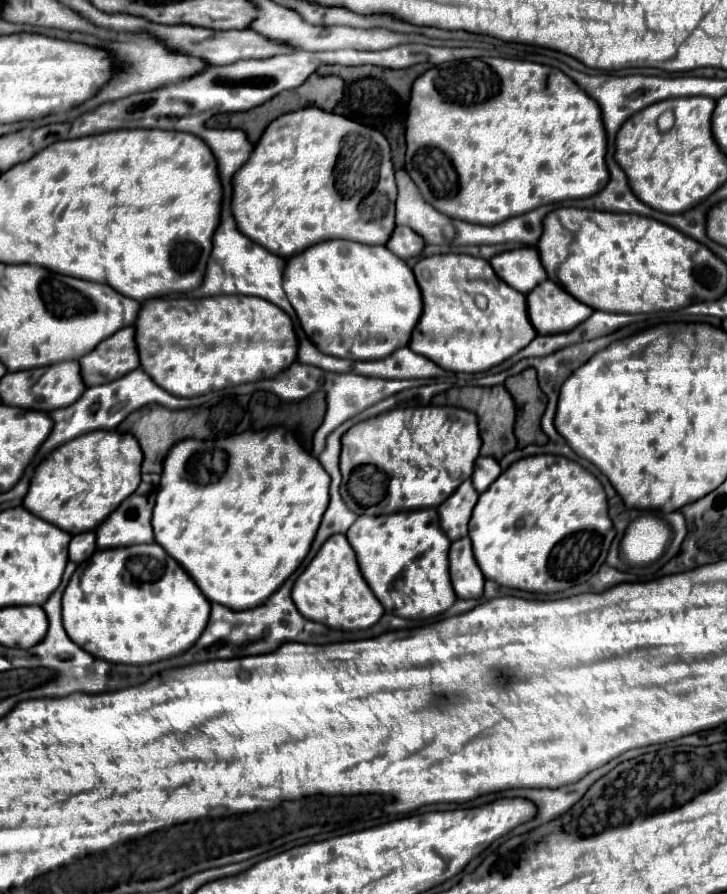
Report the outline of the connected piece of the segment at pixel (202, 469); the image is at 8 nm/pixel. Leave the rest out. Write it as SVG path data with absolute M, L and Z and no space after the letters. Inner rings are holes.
M282 426L258 432L248 430L216 442L182 440L170 448L164 460L160 492L152 516L154 538L180 566L184 566L184 570L188 570L210 602L218 602L232 610L246 610L270 598L308 556L330 500L328 486L330 476L322 464ZM212 448L226 454L226 468L218 480L208 476L208 452Z

